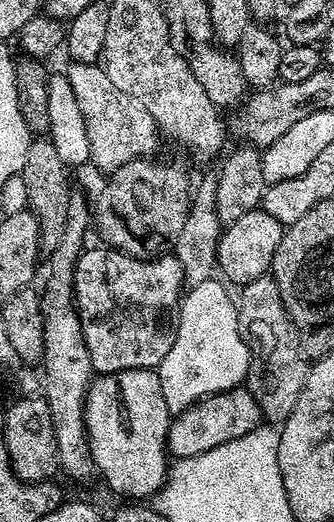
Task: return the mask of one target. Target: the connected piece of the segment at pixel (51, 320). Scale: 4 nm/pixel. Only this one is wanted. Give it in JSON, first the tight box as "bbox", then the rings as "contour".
{"bbox":[41,193,96,479],"contour":[[[79,193],[72,194],[68,201],[69,209],[67,210],[67,220],[61,228],[63,235],[59,239],[59,244],[51,251],[51,272],[47,275],[47,284],[41,287],[43,317],[44,317],[44,351],[41,360],[41,368],[43,367],[43,383],[41,379],[41,394],[47,400],[49,405],[49,413],[53,417],[53,433],[57,437],[57,457],[59,458],[59,471],[67,474],[71,479],[87,479],[90,475],[96,474],[95,462],[91,456],[89,449],[89,441],[87,440],[87,430],[85,429],[85,417],[83,410],[85,409],[84,397],[87,395],[87,386],[93,378],[93,368],[91,358],[89,357],[89,349],[85,345],[85,337],[81,329],[81,321],[79,315],[75,311],[75,266],[79,260],[79,256],[85,250],[85,242],[83,238],[87,235],[87,227],[92,226],[93,215],[83,204],[83,199]]]}

